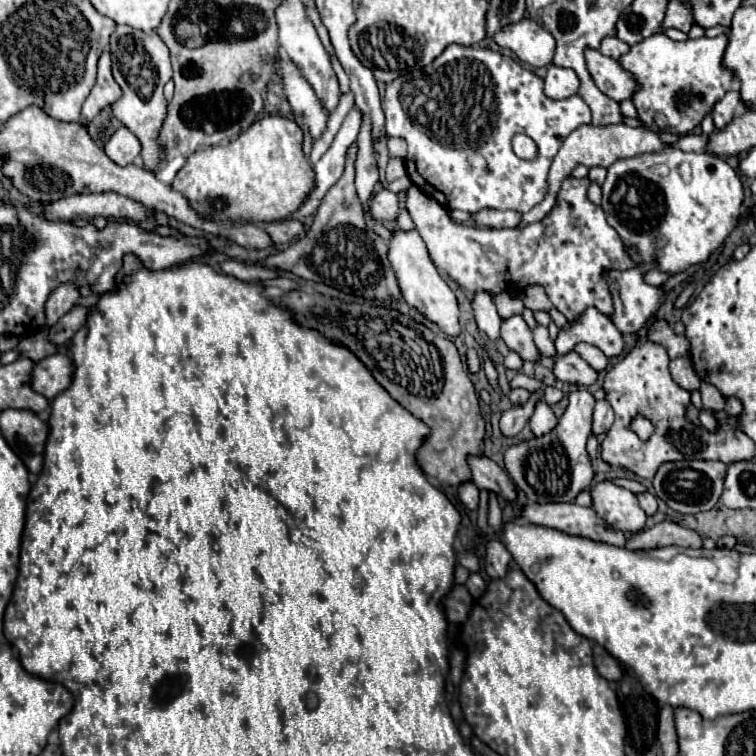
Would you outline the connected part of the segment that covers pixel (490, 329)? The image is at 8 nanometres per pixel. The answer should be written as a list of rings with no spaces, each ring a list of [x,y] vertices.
[[[477,293],[473,299],[473,311],[475,311],[475,319],[481,331],[485,331],[489,335],[491,341],[497,341],[501,337],[501,319],[497,315],[495,303],[491,301],[491,297],[487,293]]]

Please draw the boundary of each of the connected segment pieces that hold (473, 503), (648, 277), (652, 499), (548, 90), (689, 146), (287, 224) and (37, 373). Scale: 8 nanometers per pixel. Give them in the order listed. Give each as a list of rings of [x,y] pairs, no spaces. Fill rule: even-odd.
[[[463,483],[459,487],[459,499],[467,509],[475,511],[479,507],[479,489],[473,483]]]
[[[657,269],[649,270],[644,274],[644,280],[647,284],[659,286],[670,278],[670,275]]]
[[[649,491],[647,493],[641,493],[641,495],[637,495],[637,499],[639,499],[639,505],[641,505],[641,509],[651,517],[651,515],[655,515],[657,513],[657,497],[655,495],[651,495]]]
[[[551,65],[545,75],[545,95],[549,99],[567,99],[573,97],[579,91],[579,79],[573,69],[563,69],[557,65]]]
[[[687,133],[685,137],[681,137],[675,147],[679,149],[685,149],[685,151],[705,151],[705,145],[707,145],[707,137],[703,133]]]
[[[285,219],[285,221],[273,221],[273,223],[263,223],[261,225],[273,243],[287,243],[293,237],[303,233],[303,223],[299,219]]]
[[[55,353],[35,363],[29,385],[33,391],[41,393],[51,401],[55,395],[59,395],[63,389],[69,387],[71,373],[73,373],[73,365],[69,355]]]

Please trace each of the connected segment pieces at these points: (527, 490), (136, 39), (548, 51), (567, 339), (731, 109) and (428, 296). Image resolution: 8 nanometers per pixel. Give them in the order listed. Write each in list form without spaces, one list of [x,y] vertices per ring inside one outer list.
[[[587,389],[573,391],[563,417],[551,433],[521,441],[505,451],[505,469],[513,483],[527,495],[529,503],[569,503],[591,485],[595,471],[585,443],[591,435],[593,407],[595,397]]]
[[[115,25],[115,31],[109,39],[109,47],[113,61],[113,77],[123,91],[121,99],[111,105],[111,113],[141,141],[141,167],[157,175],[163,163],[163,145],[157,141],[157,137],[167,117],[167,101],[163,97],[163,87],[171,79],[169,49],[157,33],[137,33],[129,25]]]
[[[529,17],[497,33],[495,41],[501,47],[511,49],[521,61],[529,63],[531,67],[547,67],[553,63],[553,55],[555,55],[553,35]]]
[[[587,309],[579,321],[571,323],[569,331],[559,331],[559,337],[555,339],[557,355],[569,353],[579,341],[595,345],[607,357],[619,357],[625,349],[623,333],[597,309]]]
[[[727,91],[725,97],[715,103],[711,115],[713,115],[713,121],[715,121],[717,129],[723,129],[731,121],[731,117],[735,115],[735,109],[737,109],[739,101],[741,99],[737,97],[737,91]]]
[[[393,231],[393,239],[389,243],[389,261],[391,261],[391,265],[393,265],[395,273],[397,273],[403,299],[411,307],[415,307],[423,317],[427,317],[431,323],[439,325],[439,329],[445,335],[457,337],[461,333],[457,297],[449,289],[449,285],[443,281],[437,267],[433,265],[431,257],[429,257],[429,251],[427,251],[423,239],[419,237],[419,233],[417,231],[409,231],[409,233]]]

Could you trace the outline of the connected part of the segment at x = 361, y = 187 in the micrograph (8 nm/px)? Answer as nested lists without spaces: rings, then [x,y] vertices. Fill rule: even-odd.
[[[363,115],[363,127],[361,127],[361,137],[357,139],[357,159],[355,159],[355,187],[359,201],[365,209],[367,215],[371,215],[369,199],[373,197],[373,189],[379,181],[377,173],[377,163],[373,155],[373,141],[369,137],[369,121],[365,121]]]

